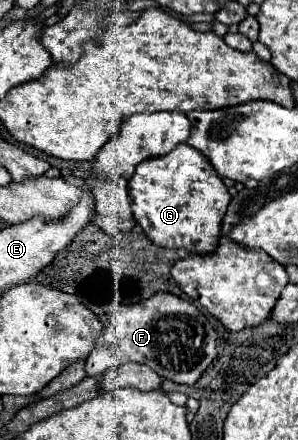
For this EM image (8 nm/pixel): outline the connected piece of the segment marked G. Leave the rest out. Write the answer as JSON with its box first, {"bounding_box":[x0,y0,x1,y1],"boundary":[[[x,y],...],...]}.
{"bounding_box":[129,145,231,253],"boundary":[[[177,145],[167,157],[143,161],[129,179],[131,209],[143,233],[161,247],[187,249],[189,253],[213,253],[221,237],[221,221],[231,201],[221,177],[191,145]]]}

